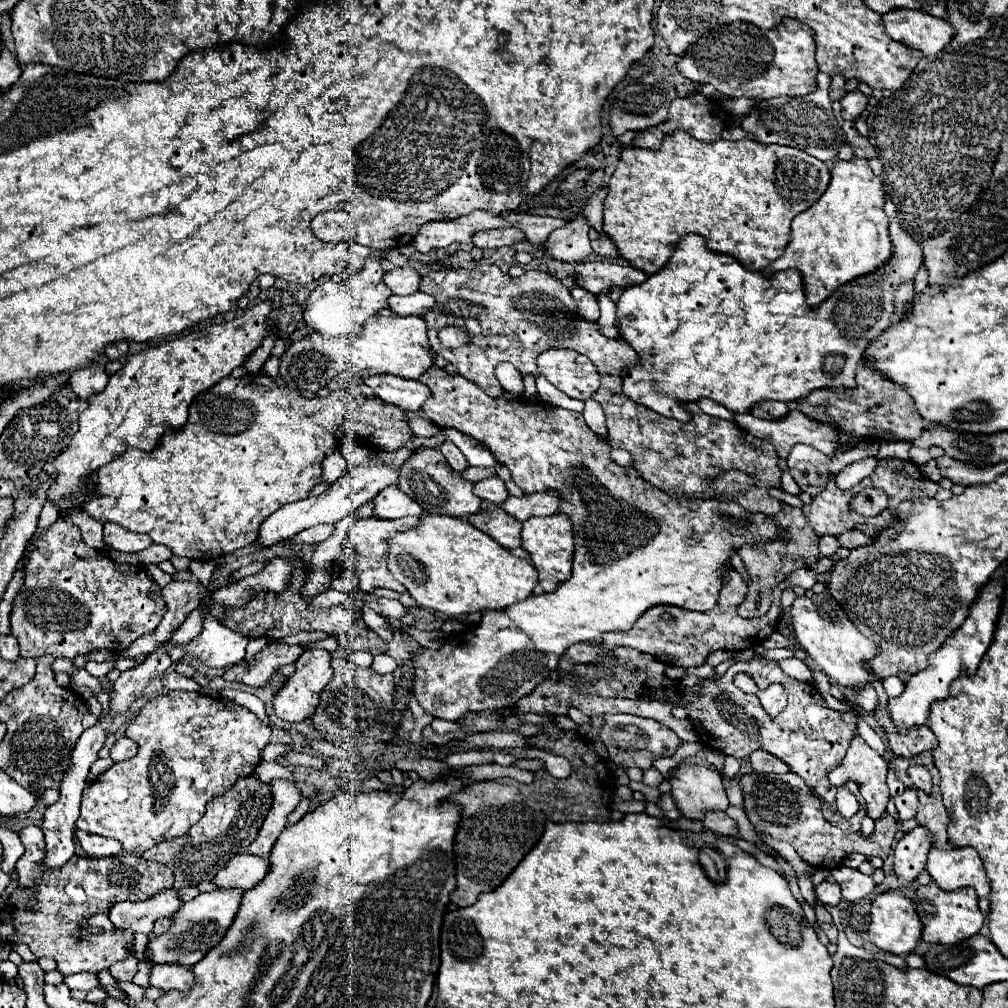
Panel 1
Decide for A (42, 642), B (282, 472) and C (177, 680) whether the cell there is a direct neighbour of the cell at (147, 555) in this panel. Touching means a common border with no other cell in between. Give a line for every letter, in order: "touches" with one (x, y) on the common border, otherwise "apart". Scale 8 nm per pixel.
A: touches (120, 562)
B: touches (164, 545)
C: apart

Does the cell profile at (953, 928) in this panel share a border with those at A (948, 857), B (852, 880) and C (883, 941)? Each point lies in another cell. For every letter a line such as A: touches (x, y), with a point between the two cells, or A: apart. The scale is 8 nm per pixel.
A: touches (957, 889)
B: apart
C: touches (917, 915)

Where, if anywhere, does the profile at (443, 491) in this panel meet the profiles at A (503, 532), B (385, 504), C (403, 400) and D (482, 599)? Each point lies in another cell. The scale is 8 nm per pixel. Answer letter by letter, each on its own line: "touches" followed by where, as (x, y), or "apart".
A: touches (477, 512)
B: touches (410, 497)
C: apart
D: touches (448, 515)

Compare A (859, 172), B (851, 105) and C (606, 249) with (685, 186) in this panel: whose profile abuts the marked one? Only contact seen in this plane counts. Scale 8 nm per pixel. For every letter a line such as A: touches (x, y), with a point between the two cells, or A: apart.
A: touches (797, 215)
B: apart
C: touches (614, 242)

